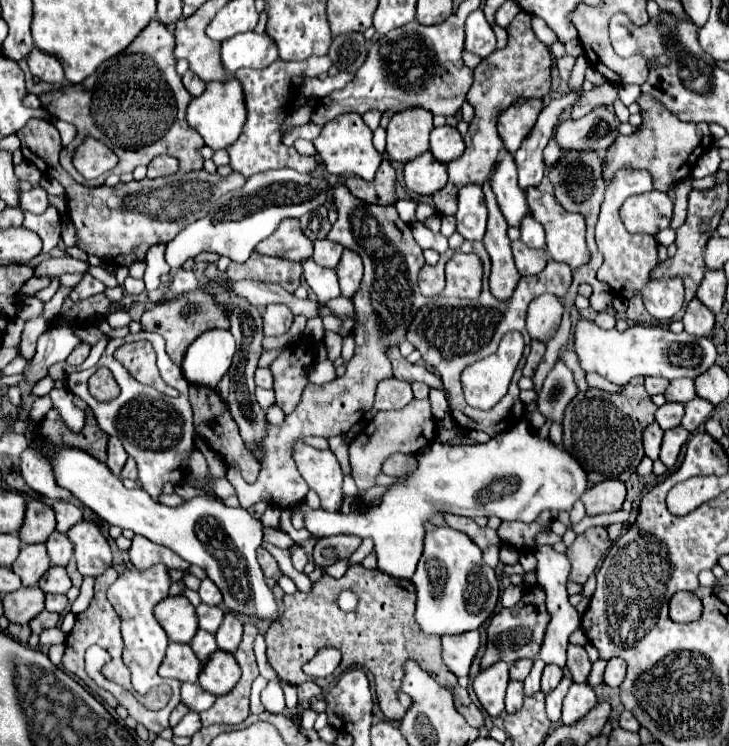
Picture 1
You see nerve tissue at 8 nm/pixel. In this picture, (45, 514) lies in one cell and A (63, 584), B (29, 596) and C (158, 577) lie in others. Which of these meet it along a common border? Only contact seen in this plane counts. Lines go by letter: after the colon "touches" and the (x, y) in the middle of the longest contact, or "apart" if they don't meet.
A: apart
B: apart
C: apart

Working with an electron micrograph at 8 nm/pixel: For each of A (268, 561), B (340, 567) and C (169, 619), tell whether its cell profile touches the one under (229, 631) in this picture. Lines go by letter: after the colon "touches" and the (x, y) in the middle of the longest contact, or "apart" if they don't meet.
A: apart
B: apart
C: apart

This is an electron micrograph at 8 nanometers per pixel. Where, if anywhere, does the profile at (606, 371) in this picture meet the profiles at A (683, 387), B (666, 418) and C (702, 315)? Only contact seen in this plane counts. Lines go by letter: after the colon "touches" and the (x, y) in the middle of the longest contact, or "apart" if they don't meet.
A: touches (682, 377)
B: apart
C: touches (696, 335)

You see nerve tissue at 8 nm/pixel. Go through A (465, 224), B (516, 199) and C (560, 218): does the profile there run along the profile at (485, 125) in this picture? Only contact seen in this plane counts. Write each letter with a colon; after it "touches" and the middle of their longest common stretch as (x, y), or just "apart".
A: touches (460, 190)
B: touches (498, 158)
C: apart

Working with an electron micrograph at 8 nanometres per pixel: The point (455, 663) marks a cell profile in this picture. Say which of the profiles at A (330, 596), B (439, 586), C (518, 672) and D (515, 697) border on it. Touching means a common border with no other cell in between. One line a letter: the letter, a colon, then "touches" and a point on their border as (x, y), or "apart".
A: touches (443, 661)
B: touches (459, 633)
C: apart
D: apart

